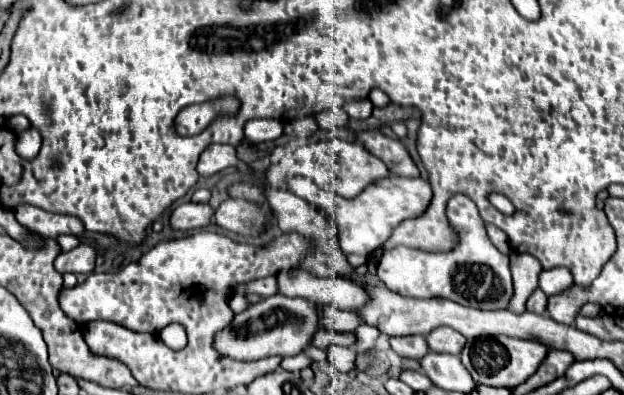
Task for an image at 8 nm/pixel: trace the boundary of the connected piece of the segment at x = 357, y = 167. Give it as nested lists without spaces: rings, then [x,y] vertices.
[[[328,140],[328,142],[314,142],[300,146],[298,152],[294,152],[290,158],[284,158],[280,164],[270,166],[266,174],[266,186],[274,188],[286,188],[288,176],[308,176],[312,178],[320,188],[338,192],[344,198],[358,196],[368,184],[374,184],[376,180],[388,178],[390,170],[382,160],[378,160],[374,154],[370,154],[360,142],[346,142],[346,140]]]

